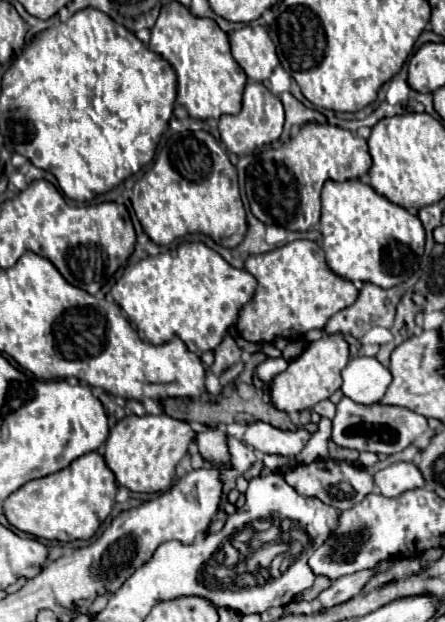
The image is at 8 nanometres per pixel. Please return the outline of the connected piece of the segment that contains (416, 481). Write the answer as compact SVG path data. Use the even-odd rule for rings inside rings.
M396 462L396 464L390 464L384 470L376 472L374 484L378 486L382 496L396 498L406 490L424 486L424 478L412 462Z

